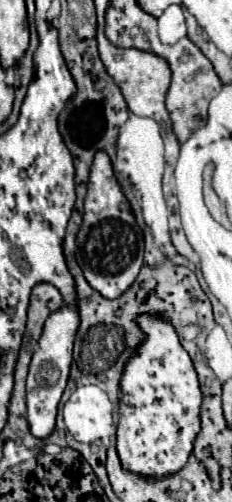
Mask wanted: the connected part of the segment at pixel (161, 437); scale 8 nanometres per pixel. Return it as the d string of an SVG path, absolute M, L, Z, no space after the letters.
M141 315L137 319L139 327L147 333L145 343L139 347L137 355L127 363L125 373L121 377L123 397L119 403L119 425L117 425L117 453L125 469L135 471L139 475L155 475L163 477L175 473L187 465L187 457L193 451L193 441L201 429L199 409L201 409L201 389L197 381L195 367L191 363L189 353L181 347L173 325L163 319Z

